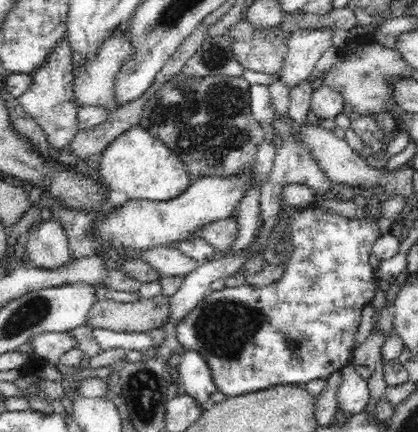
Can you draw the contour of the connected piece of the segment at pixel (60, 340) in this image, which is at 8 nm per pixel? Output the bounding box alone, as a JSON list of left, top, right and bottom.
[29,332,81,365]

